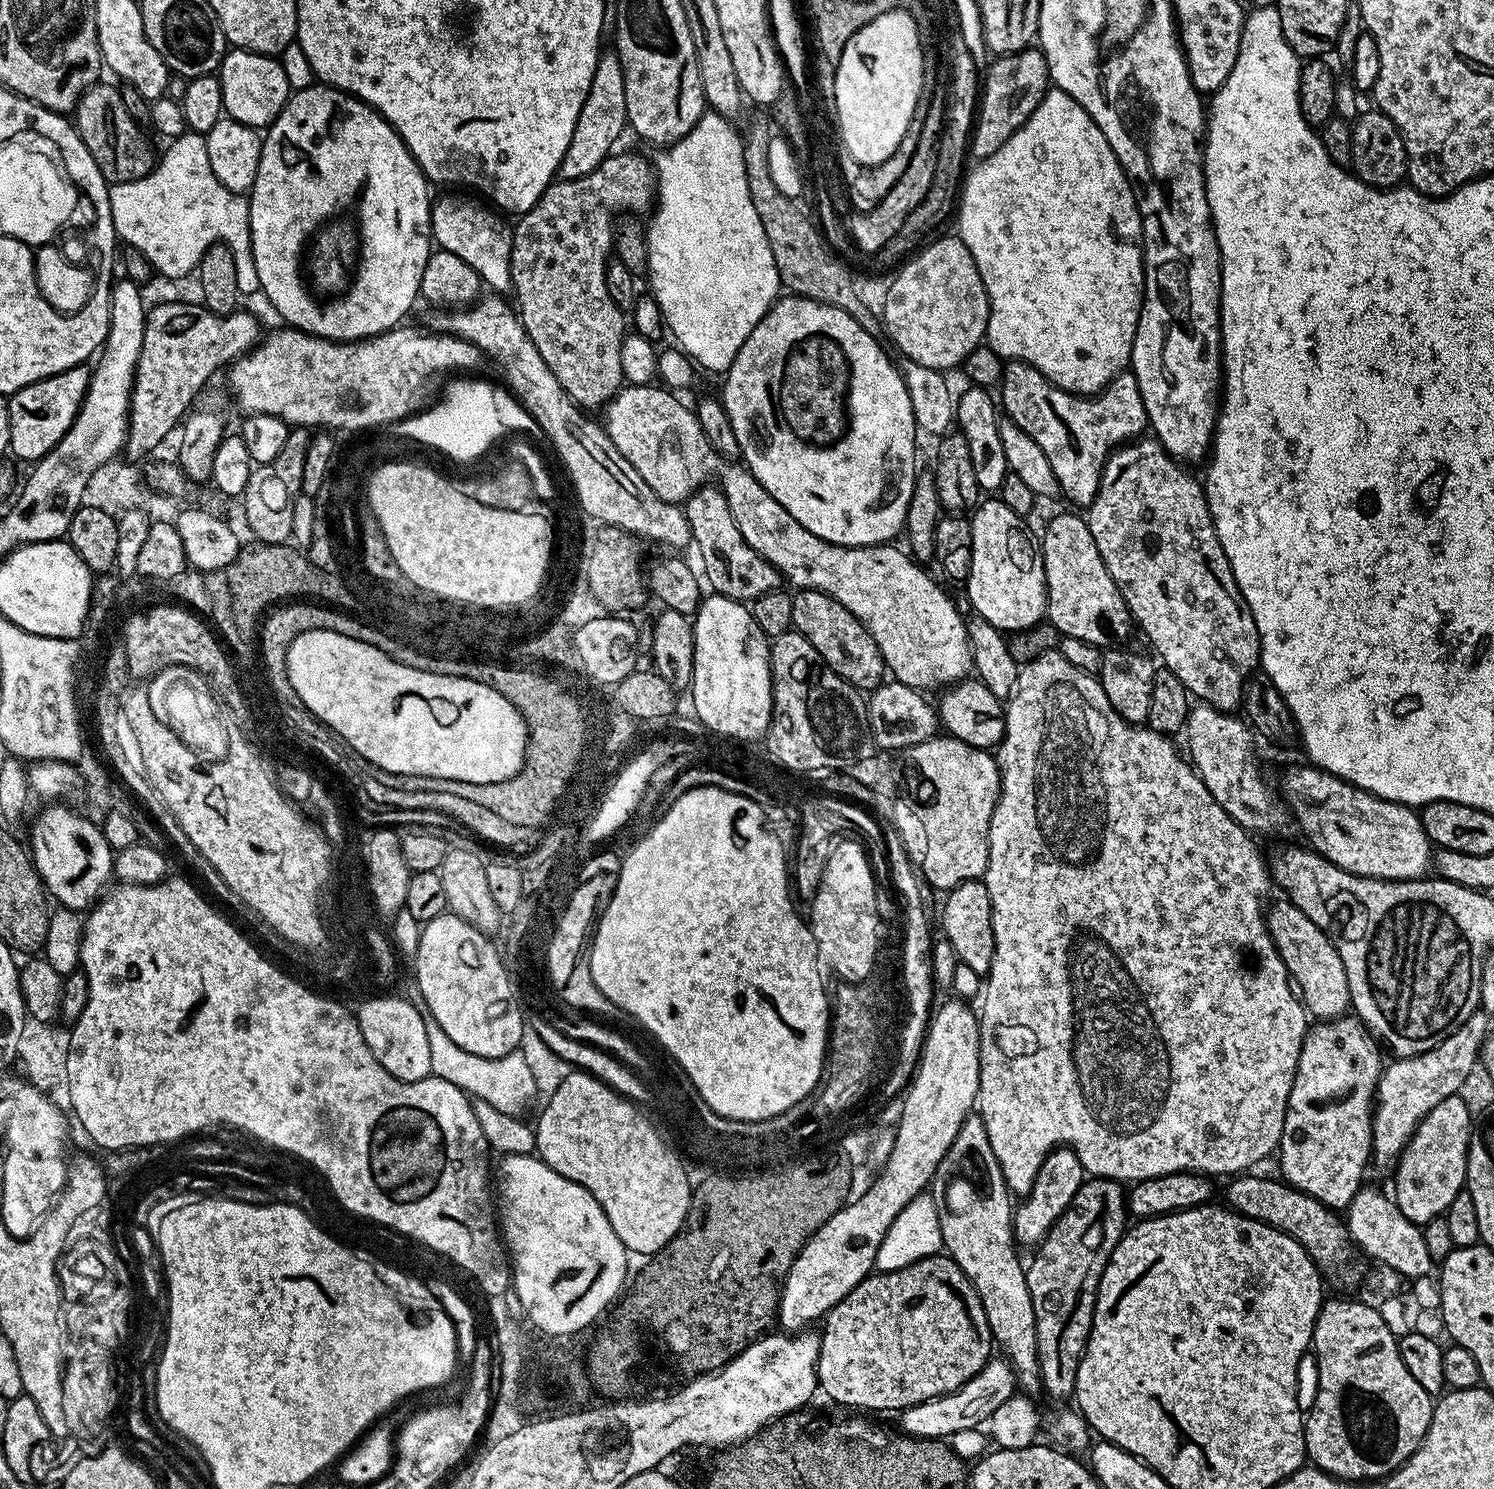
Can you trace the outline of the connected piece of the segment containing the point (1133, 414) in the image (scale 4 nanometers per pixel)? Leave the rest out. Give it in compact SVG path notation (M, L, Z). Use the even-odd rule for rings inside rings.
M1010 360L1004 365L998 400L1003 415L1012 420L1018 430L1026 430L1026 434L1038 442L1042 454L1050 458L1061 493L1081 506L1094 502L1108 456L1121 445L1143 437L1149 427L1138 378L1130 370L1119 372L1101 392L1086 397L1054 386L1026 362Z

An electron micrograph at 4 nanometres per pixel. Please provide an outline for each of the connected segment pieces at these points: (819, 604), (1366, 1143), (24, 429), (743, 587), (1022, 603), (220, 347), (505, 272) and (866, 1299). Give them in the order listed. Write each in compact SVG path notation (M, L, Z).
M812 588L797 591L792 601L794 602L793 629L801 632L806 642L810 642L810 646L814 646L814 650L822 654L822 658L830 668L858 689L873 690L881 685L886 676L886 669L882 654L878 650L878 642L874 642L870 630L866 630L861 620L854 618L854 614L850 614L850 610L842 606L842 602Z
M1345 1014L1342 1016L1337 1016L1334 1020L1322 1020L1316 1023L1313 1023L1307 1034L1304 1036L1304 1041L1302 1042L1302 1050L1298 1054L1298 1066L1296 1067L1296 1073L1294 1074L1294 1082L1290 1086L1290 1098L1288 1099L1288 1105L1286 1106L1286 1118L1284 1119L1284 1125L1282 1126L1282 1138L1280 1139L1280 1147L1278 1149L1278 1157L1280 1156L1280 1172L1279 1175L1283 1177L1288 1184L1292 1185L1299 1191L1306 1193L1310 1198L1317 1199L1318 1202L1324 1203L1328 1208L1333 1210L1344 1210L1347 1209L1348 1204L1358 1194L1360 1188L1365 1183L1364 1171L1367 1170L1368 1164L1370 1168L1370 1161L1372 1160L1372 1113L1374 1111L1374 1097L1376 1095L1376 1083L1380 1081L1380 1074L1382 1071L1382 1063L1380 1064L1380 1048L1381 1045L1378 1043L1375 1036L1368 1031L1367 1026L1362 1023L1359 1016L1355 1014Z
M87 363L75 364L70 370L62 370L11 393L8 396L11 455L16 455L20 460L30 460L29 462L43 459L70 430L87 393L91 376Z
M719 487L700 488L689 500L684 501L682 507L688 523L691 543L696 543L696 548L700 551L700 560L704 563L703 579L707 583L708 580L712 583L711 591L715 595L751 602L762 594L781 587L782 577L777 568L769 560L762 559L749 546L746 538L742 538L732 517L730 506Z
M988 498L971 513L972 525L972 569L966 581L968 600L977 617L990 622L1005 634L1021 632L1023 628L1033 628L1045 619L1048 607L1048 587L1044 581L1044 554L1041 545L1032 537L1028 529L1029 521L1014 514L999 498Z
M182 300L147 309L141 356L129 398L128 439L123 446L127 459L143 461L147 452L154 451L171 432L173 435L194 401L205 391L204 383L219 368L227 369L233 360L251 352L261 336L259 321L245 310L219 316L203 303Z
M440 196L437 200L435 197L431 201L431 239L443 251L458 254L458 258L462 258L462 262L467 262L469 266L474 266L474 270L480 275L481 281L487 287L489 284L492 287L489 289L493 293L511 293L510 254L512 253L512 228L510 224L503 220L505 217L499 211L493 210L487 203L481 202L479 199L476 200L471 200L468 196Z
M947 1254L927 1256L905 1268L899 1268L893 1272L877 1271L868 1276L861 1284L854 1286L854 1290L850 1290L850 1294L846 1294L846 1298L842 1298L842 1302L838 1302L830 1309L827 1316L823 1317L823 1324L824 1332L819 1333L820 1353L816 1363L818 1388L821 1393L825 1392L834 1403L845 1404L848 1410L869 1408L872 1412L893 1412L896 1414L915 1404L932 1400L935 1396L945 1396L958 1390L966 1382L970 1382L970 1378L974 1378L974 1374L981 1372L994 1356L994 1341L986 1318L986 1310L982 1306L972 1283L964 1277L959 1266Z

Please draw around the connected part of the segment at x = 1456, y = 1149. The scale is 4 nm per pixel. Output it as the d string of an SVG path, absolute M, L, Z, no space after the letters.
M1460 1094L1446 1098L1422 1118L1422 1122L1414 1130L1410 1142L1396 1161L1394 1175L1396 1175L1396 1192L1394 1199L1397 1208L1410 1222L1423 1226L1429 1224L1436 1216L1443 1216L1444 1211L1458 1198L1460 1192L1465 1191L1468 1179L1468 1140L1472 1137L1474 1127L1474 1113L1467 1108L1466 1102Z

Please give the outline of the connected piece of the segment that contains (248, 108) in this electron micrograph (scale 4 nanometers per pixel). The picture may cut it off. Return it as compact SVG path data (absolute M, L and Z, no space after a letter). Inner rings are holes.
M232 48L225 51L218 75L222 86L222 102L229 120L264 130L275 122L277 114L288 102L290 89L286 82L286 70L282 70L275 55L249 52L246 48Z

